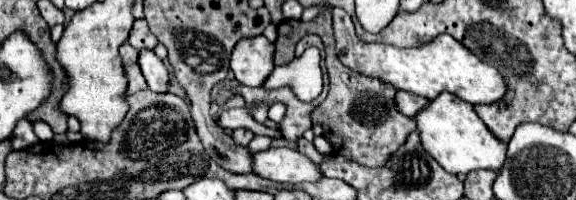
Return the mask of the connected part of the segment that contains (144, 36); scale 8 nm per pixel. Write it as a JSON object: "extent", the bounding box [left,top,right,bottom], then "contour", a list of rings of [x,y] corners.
{"extent":[129,20,159,48],"contour":[[[137,20],[135,24],[133,24],[133,30],[131,30],[131,36],[129,36],[129,44],[133,46],[133,48],[155,48],[159,42],[157,42],[157,38],[151,34],[151,30],[149,30],[149,26],[147,26],[147,22],[145,20]]]}

